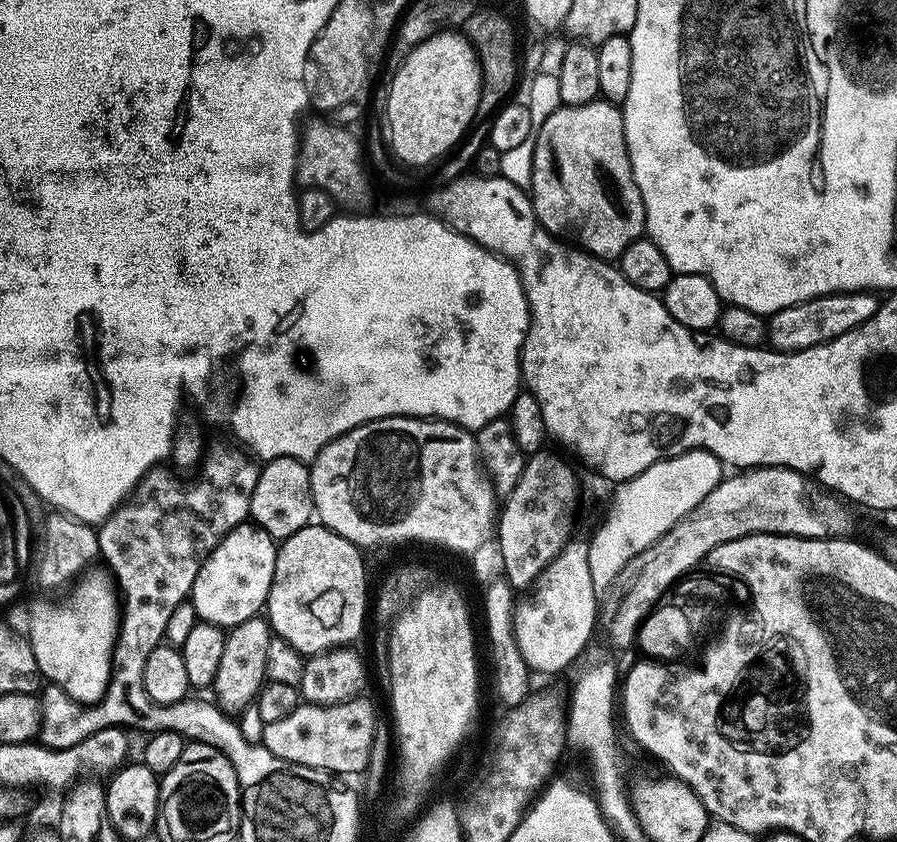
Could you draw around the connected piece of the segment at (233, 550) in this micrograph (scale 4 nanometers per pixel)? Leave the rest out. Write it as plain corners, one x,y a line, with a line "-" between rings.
252,522
239,524
230,534
226,534
224,541
204,559
204,564
198,570
198,578
194,578
190,601
197,617
205,624
213,624
221,630
231,630
242,622
261,615
268,603
274,578
277,547
277,541
272,539
272,535

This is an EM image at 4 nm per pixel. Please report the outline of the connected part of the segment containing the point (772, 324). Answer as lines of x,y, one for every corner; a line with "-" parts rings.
871,291
836,292
832,296
819,296
775,312
769,321
769,339
773,349
781,352
801,352
803,348
818,346
846,334
851,328
864,324
881,306

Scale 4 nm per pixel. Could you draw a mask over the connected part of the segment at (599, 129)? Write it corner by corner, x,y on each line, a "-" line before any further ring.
596,98
591,103
581,104
579,102
569,103
565,106
559,106
545,120
545,124
535,133
534,144
536,140
536,149
532,152
532,188
530,195
532,197
532,208
536,211
538,222
551,236
557,237
565,242
571,242
579,246
585,252
591,252
593,256
598,256
602,260
609,262
615,261
623,252
633,244
635,240
641,239
645,235
648,219
644,209
644,199
636,185
636,179
632,173
632,163
628,157
628,147
624,137
624,114
615,103
609,102
603,98

